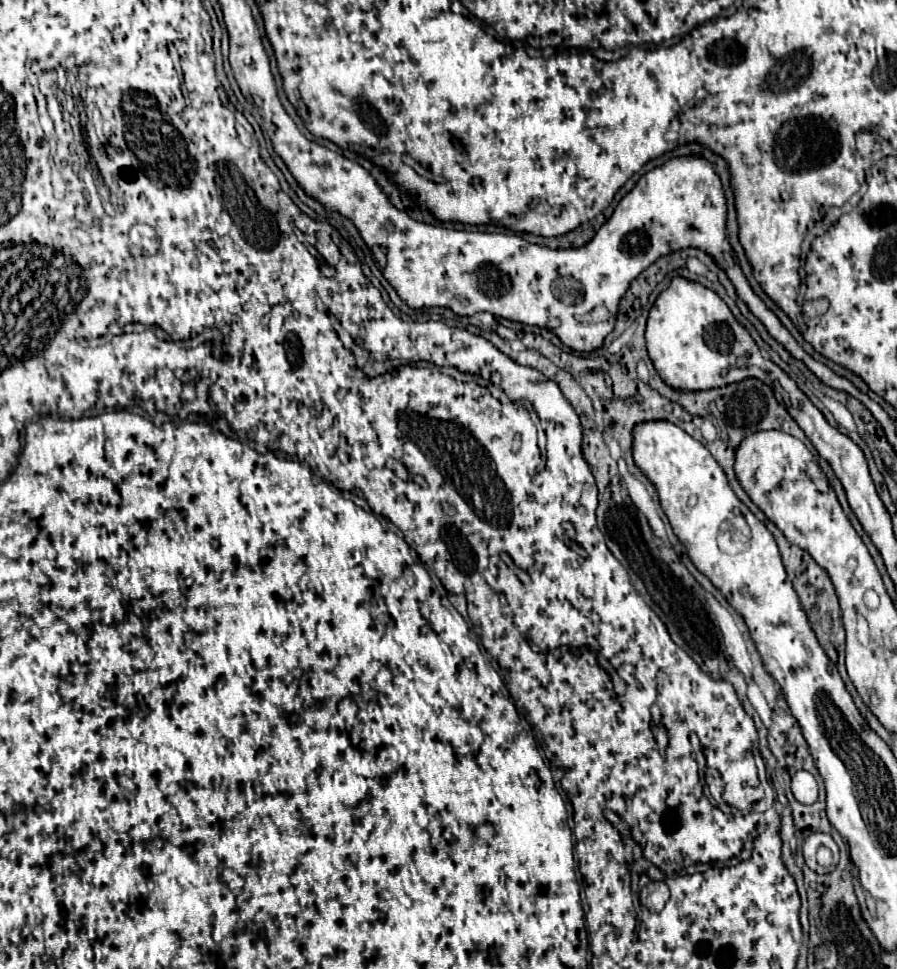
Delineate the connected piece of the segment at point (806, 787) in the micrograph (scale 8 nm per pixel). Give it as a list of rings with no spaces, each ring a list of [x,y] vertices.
[[[797,771],[793,775],[791,791],[799,803],[811,805],[817,801],[817,781],[809,771]]]

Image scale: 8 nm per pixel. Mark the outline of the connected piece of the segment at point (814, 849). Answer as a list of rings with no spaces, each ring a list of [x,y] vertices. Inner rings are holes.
[[[813,833],[803,843],[803,857],[805,857],[805,863],[809,865],[809,869],[813,869],[817,873],[829,873],[839,863],[839,849],[837,849],[835,841],[831,839],[831,835],[827,835],[827,833]],[[821,847],[825,847],[825,849],[831,851],[831,863],[827,867],[823,867],[819,863],[819,859],[817,859],[817,853],[819,853]]]

